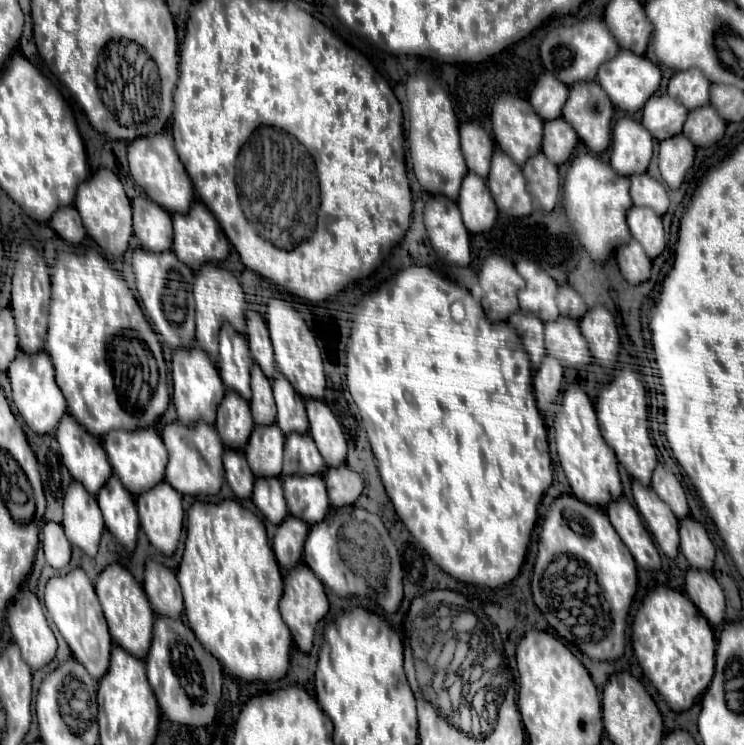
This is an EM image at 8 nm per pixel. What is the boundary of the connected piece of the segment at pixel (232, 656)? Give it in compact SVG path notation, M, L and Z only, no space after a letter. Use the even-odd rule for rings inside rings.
M223 500L221 504L195 502L187 512L185 554L177 578L185 598L187 626L195 630L195 636L203 642L203 648L219 658L227 674L245 682L273 682L287 674L293 640L279 614L283 576L269 546L265 526L253 512L241 508L235 500Z

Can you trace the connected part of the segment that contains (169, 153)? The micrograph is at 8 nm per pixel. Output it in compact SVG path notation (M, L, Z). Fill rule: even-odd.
M161 132L147 138L137 138L129 144L129 172L133 180L143 188L143 192L159 206L163 206L169 214L187 214L193 202L193 184L175 154L171 134Z

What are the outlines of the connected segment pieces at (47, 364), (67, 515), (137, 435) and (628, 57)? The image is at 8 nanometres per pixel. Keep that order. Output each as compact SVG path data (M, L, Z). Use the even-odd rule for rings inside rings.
M19 350L15 362L11 362L11 366L9 366L7 376L11 380L13 404L17 408L17 414L23 418L23 422L35 434L53 434L59 420L67 412L67 404L65 404L63 392L59 390L59 386L55 382L55 368L53 368L47 352L39 352L39 354L29 356Z
M71 482L65 494L61 526L71 546L91 558L97 554L99 538L103 534L103 516L95 498L87 494L79 482Z
M145 428L135 432L115 430L103 438L103 448L107 450L109 462L113 466L113 474L121 480L121 484L129 494L139 496L163 482L165 466L167 466L167 450L155 428Z
M621 50L611 62L605 62L599 68L597 82L603 86L603 90L607 90L607 96L611 98L611 102L615 102L615 108L623 112L639 112L643 110L647 98L651 98L657 92L661 82L661 70L655 64L651 64L647 58Z

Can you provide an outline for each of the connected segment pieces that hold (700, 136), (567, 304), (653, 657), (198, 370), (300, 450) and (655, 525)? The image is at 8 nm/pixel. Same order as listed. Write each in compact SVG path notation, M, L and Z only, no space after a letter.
M705 106L705 108L689 112L683 134L687 134L687 138L691 138L691 142L697 148L707 148L717 144L723 138L725 126L727 124L723 122L723 118L719 118L715 108Z
M569 284L559 286L557 302L559 302L561 316L565 316L565 318L571 318L571 320L579 322L579 318L583 318L583 314L587 312L587 306L585 306L583 298Z
M663 586L649 592L635 614L631 640L645 678L657 688L673 712L689 710L711 684L715 670L714 632L685 594Z
M193 344L191 350L177 350L173 354L173 402L177 408L179 422L185 426L193 426L197 422L207 422L209 426L215 424L215 414L219 408L219 402L223 400L223 382L219 378L217 368L211 364L207 354Z
M289 434L285 440L283 454L283 478L287 476L307 476L307 474L323 474L325 462L309 434Z
M633 482L633 496L637 510L643 516L657 546L665 552L667 558L673 560L679 550L679 520L651 488Z

